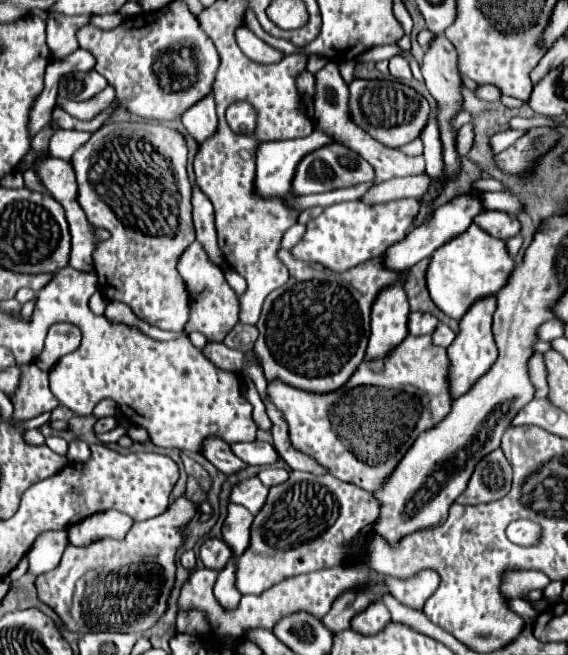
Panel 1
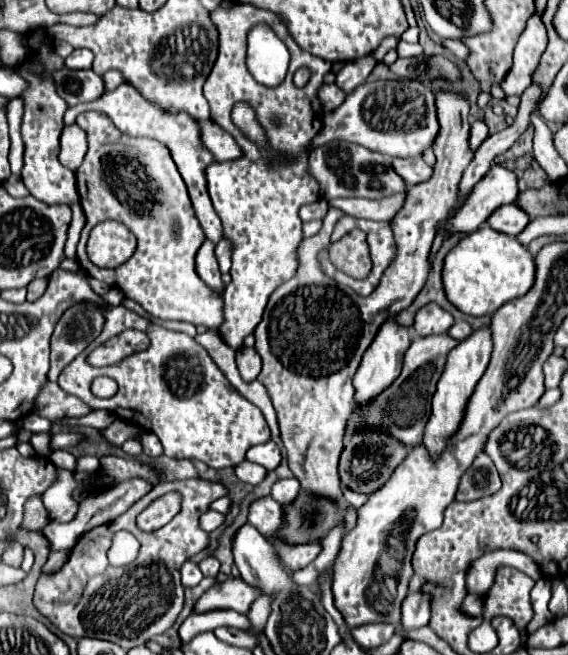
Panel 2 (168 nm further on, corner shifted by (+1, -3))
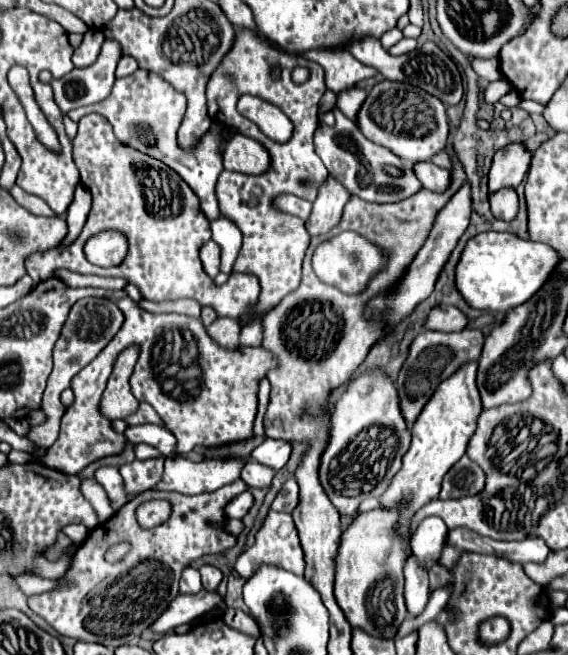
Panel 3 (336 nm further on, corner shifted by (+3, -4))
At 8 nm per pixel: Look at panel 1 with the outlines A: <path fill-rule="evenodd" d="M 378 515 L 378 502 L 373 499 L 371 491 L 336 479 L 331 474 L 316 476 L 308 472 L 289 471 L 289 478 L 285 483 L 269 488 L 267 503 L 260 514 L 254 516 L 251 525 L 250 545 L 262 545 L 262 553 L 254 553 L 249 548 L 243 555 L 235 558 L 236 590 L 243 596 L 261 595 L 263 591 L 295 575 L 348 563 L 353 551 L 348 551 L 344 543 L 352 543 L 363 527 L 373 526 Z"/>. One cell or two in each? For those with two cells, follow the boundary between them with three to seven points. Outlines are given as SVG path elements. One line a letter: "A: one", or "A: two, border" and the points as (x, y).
A: one

